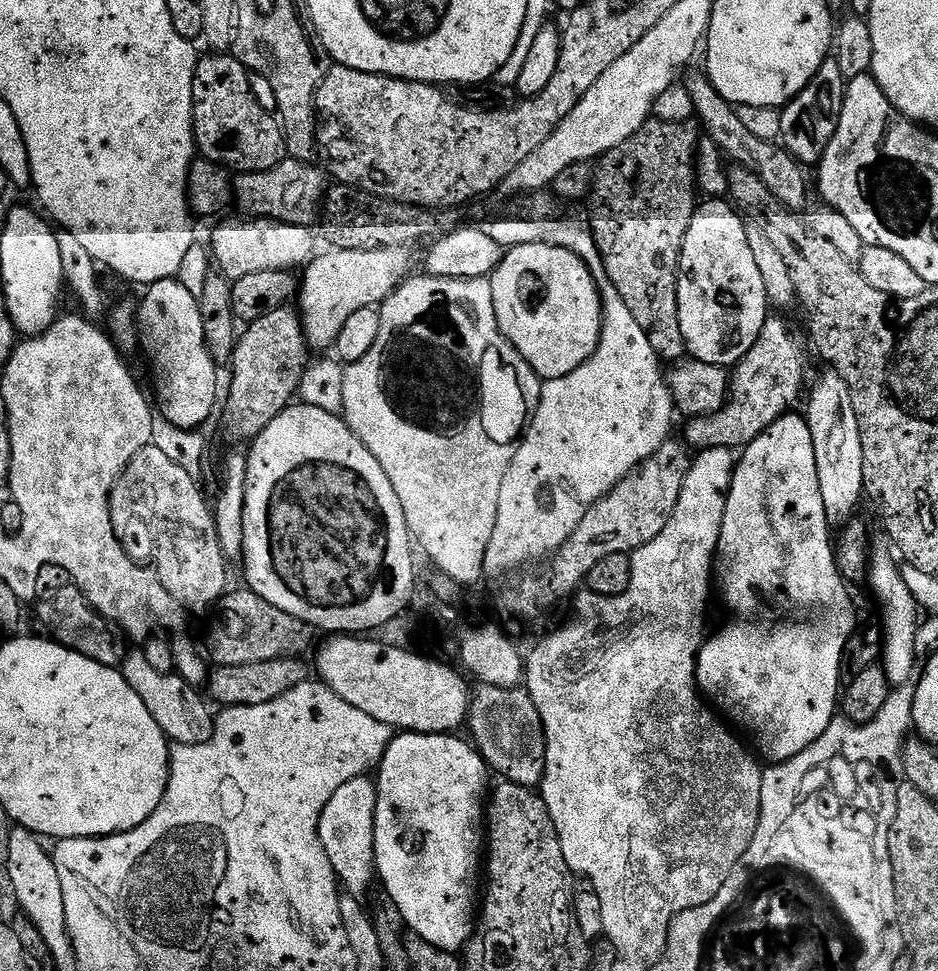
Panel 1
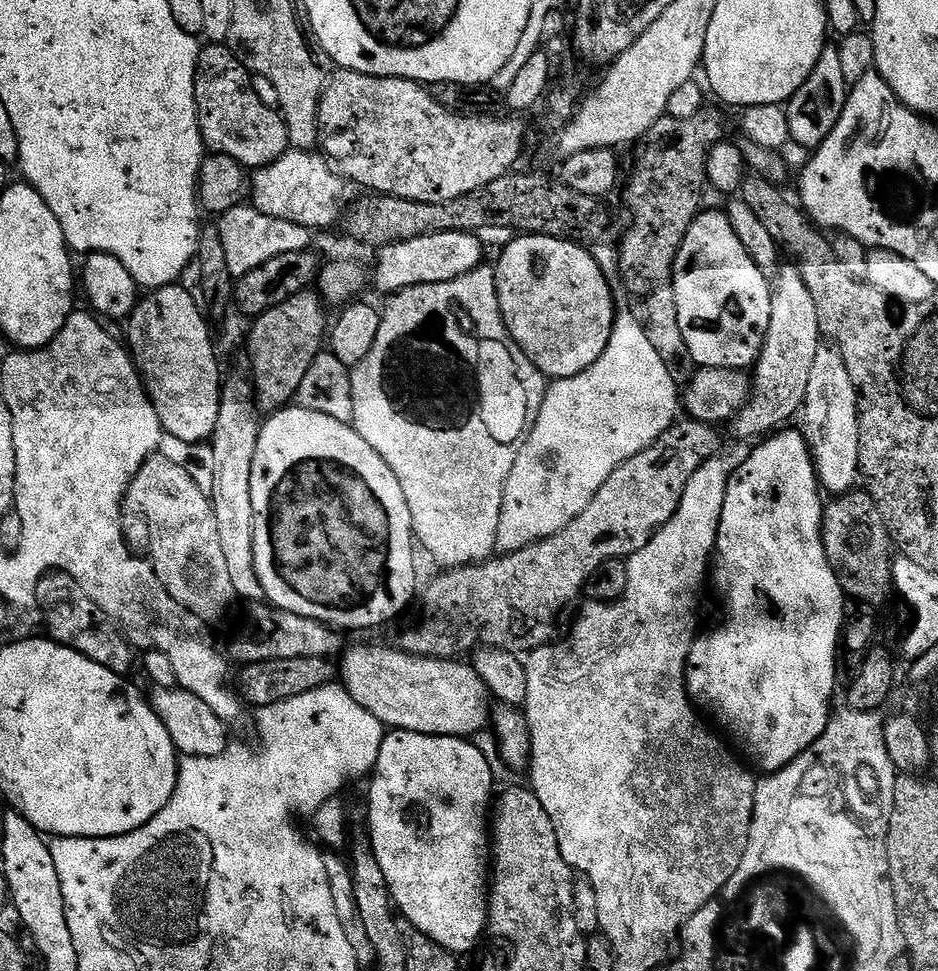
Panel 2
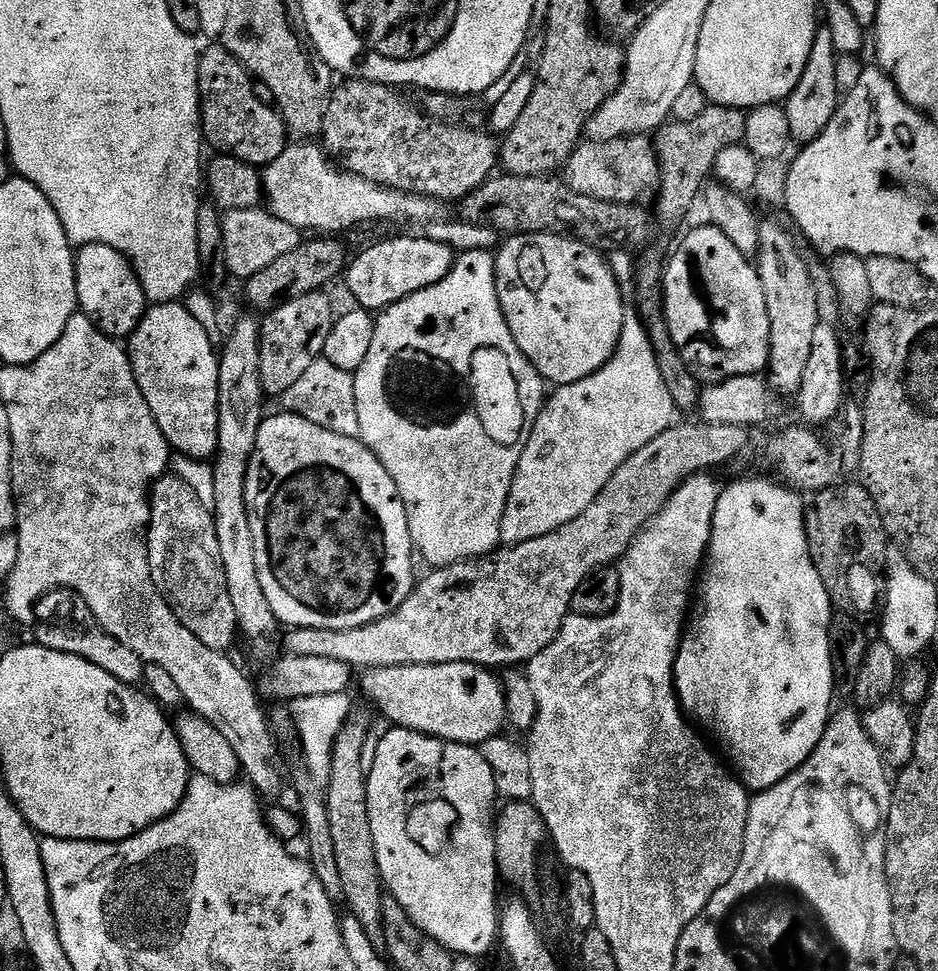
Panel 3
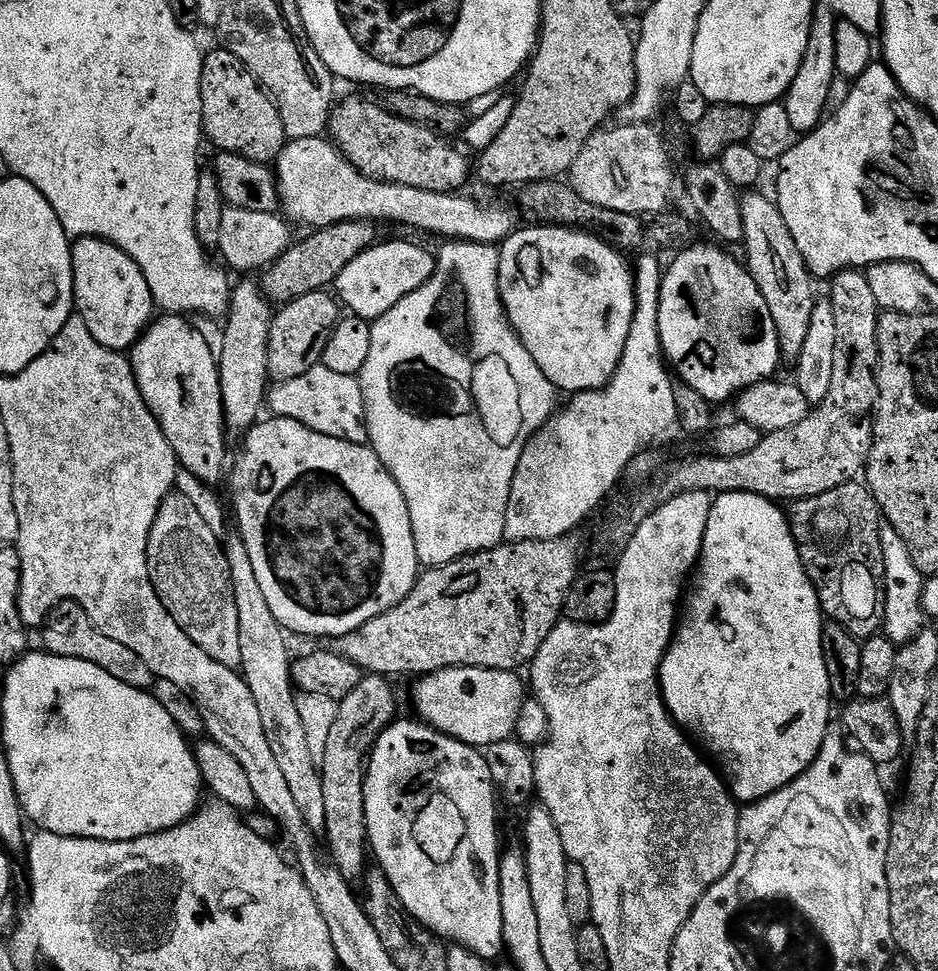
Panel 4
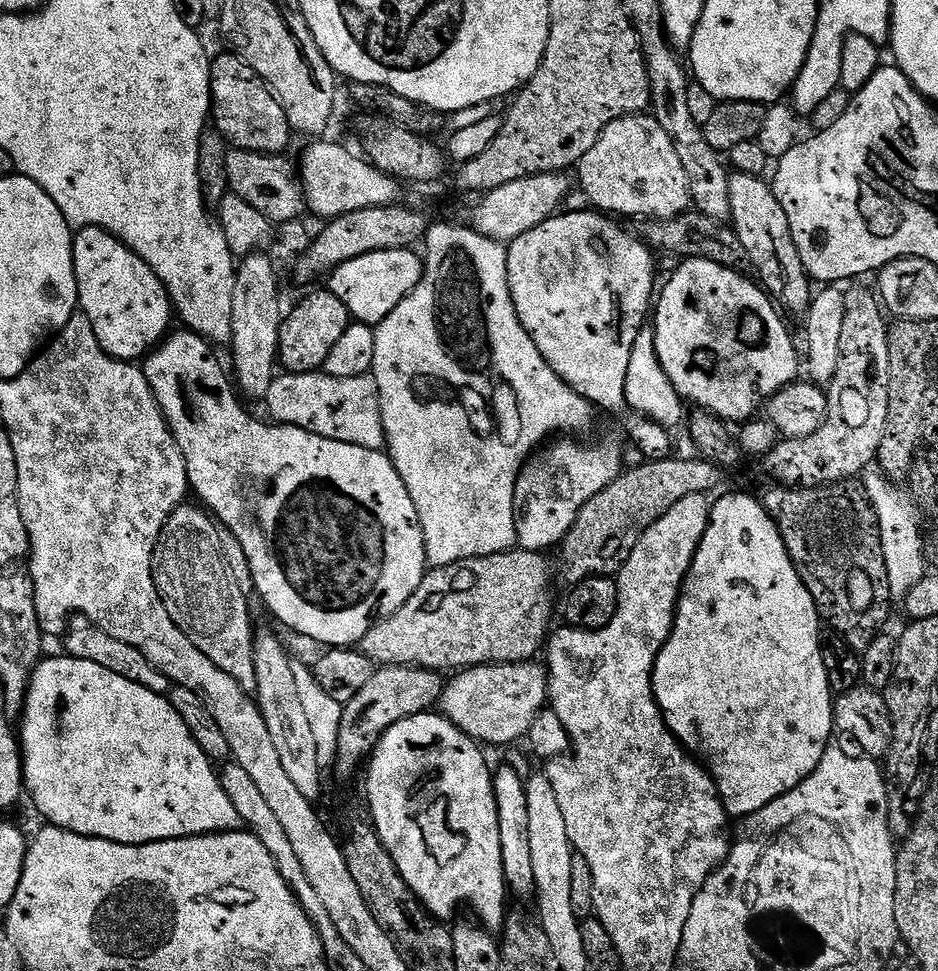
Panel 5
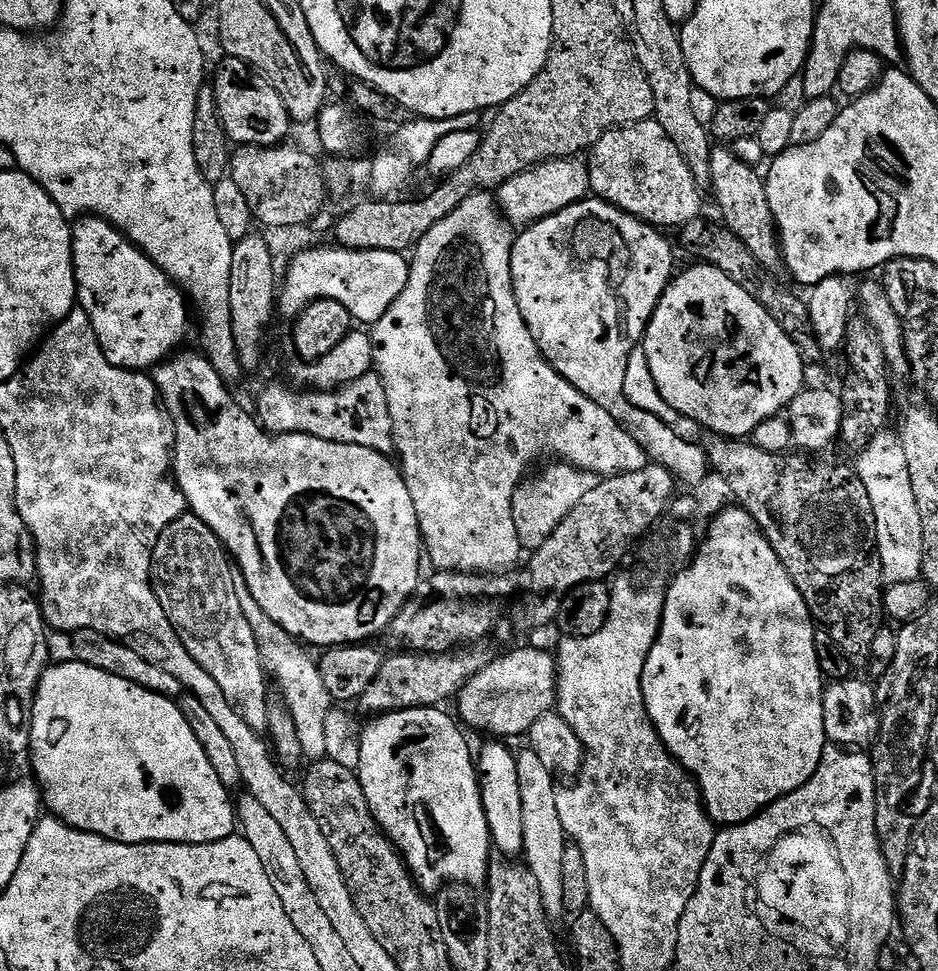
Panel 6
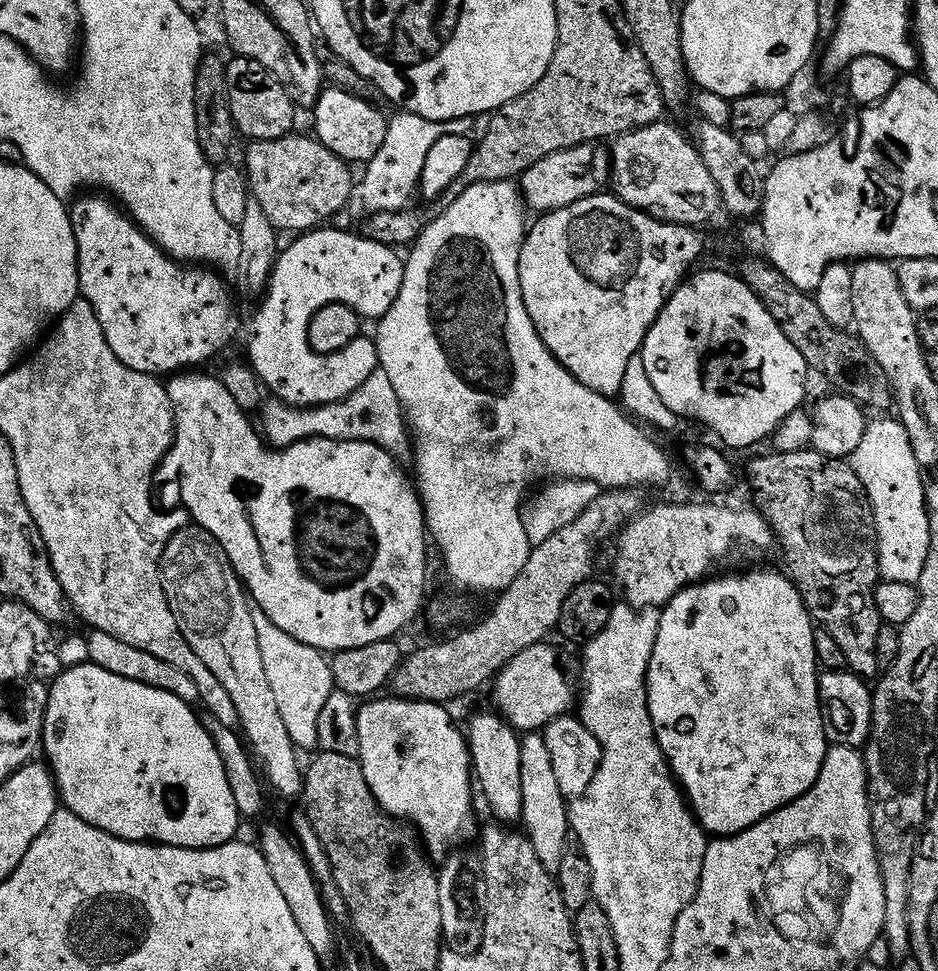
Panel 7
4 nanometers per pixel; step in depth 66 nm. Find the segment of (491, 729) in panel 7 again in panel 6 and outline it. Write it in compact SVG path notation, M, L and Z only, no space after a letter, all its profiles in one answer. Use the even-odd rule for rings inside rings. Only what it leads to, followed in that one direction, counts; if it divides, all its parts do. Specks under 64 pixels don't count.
M488 742L478 752L478 771L480 773L480 793L482 806L486 810L486 822L490 826L492 843L501 857L516 858L524 851L522 834L522 786L518 786L517 753L511 752L504 742Z

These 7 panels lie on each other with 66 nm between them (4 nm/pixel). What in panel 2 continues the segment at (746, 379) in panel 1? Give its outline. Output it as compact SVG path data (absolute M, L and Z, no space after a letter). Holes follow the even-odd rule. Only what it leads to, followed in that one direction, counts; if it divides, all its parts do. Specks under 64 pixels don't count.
M795 263L781 267L775 273L771 281L772 301L770 302L770 322L764 335L764 345L760 351L760 357L756 360L754 371L750 376L750 395L744 404L739 416L731 421L730 429L740 440L759 441L777 430L783 429L788 419L795 417L804 406L806 385L810 382L811 363L814 362L814 354L822 346L820 335L820 323L818 314L814 310L814 300L810 298L810 292L806 290L806 284L801 280L801 274Z

